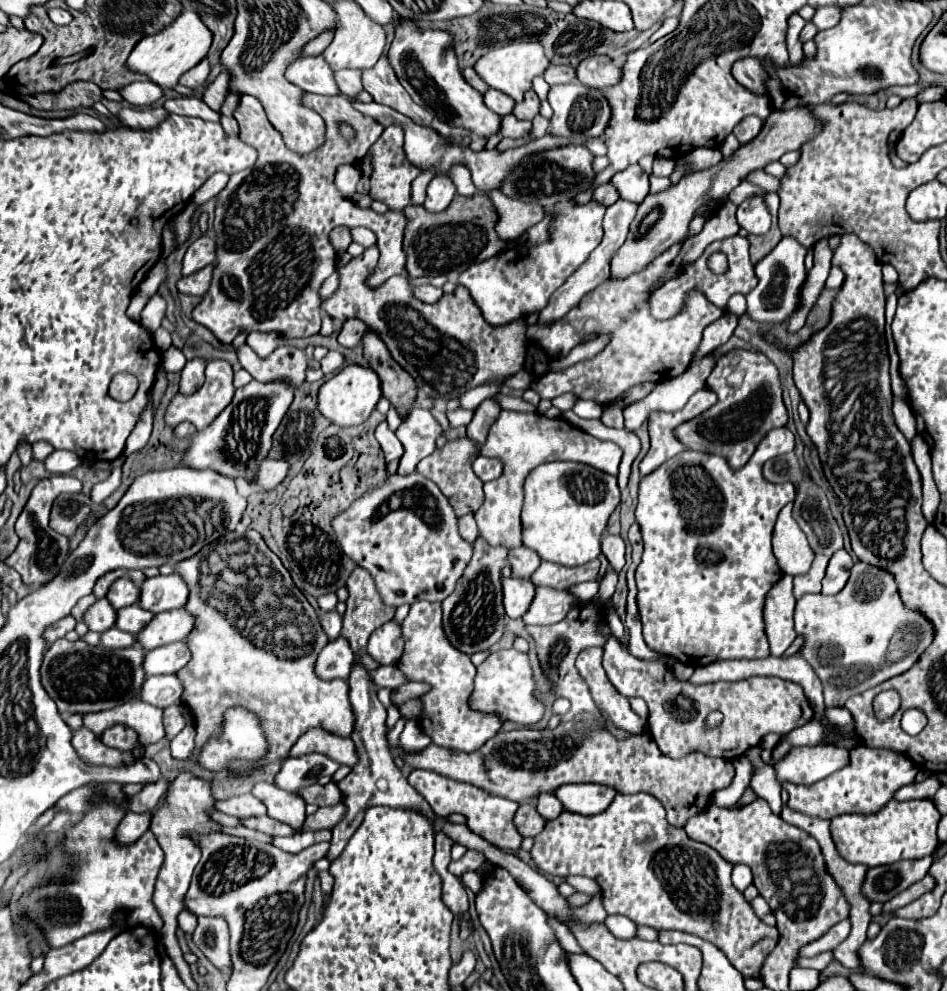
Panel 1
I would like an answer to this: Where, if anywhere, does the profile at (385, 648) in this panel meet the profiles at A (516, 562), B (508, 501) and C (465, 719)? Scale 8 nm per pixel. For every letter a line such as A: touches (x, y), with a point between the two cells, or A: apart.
A: apart
B: apart
C: touches (403, 643)

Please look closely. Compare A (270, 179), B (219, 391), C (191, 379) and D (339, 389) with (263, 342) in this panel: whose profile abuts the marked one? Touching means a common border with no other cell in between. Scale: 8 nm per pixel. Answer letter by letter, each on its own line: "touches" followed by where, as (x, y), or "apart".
A: touches (270, 331)
B: apart
C: apart
D: apart

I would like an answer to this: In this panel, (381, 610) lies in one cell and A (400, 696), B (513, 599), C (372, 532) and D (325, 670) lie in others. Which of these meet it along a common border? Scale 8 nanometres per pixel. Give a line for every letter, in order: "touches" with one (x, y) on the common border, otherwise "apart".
A: apart
B: apart
C: touches (376, 587)
D: touches (349, 643)

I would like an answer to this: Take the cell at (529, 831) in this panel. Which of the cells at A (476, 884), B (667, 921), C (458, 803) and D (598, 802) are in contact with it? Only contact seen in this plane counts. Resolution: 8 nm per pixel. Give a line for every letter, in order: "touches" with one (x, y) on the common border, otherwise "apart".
A: apart
B: touches (541, 830)
C: touches (513, 823)
D: apart

